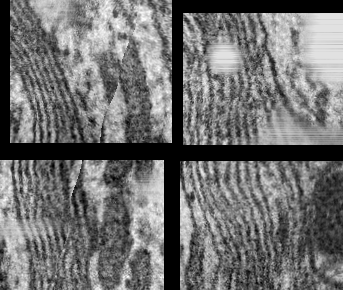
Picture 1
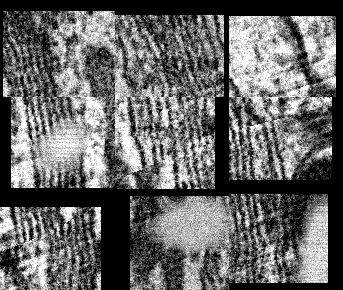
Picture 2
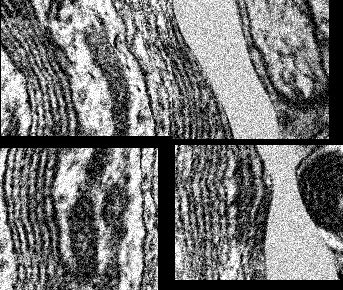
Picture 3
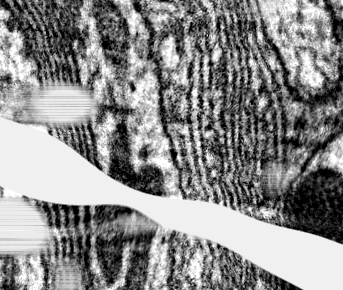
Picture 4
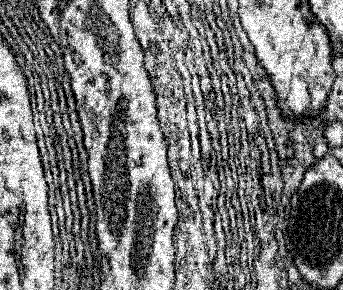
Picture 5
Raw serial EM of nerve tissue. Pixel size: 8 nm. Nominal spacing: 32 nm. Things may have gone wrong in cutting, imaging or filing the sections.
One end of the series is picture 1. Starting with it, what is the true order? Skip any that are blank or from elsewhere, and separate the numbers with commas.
1, 2, 3, 4, 5

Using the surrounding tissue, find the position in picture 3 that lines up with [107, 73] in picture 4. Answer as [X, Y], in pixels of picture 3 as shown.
[103, 86]

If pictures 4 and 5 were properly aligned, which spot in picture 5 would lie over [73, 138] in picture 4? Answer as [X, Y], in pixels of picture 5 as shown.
[64, 157]

